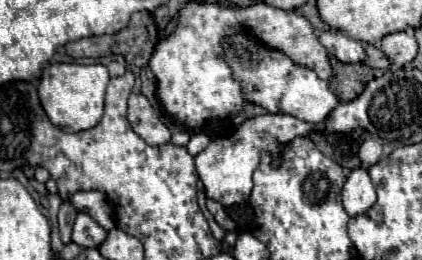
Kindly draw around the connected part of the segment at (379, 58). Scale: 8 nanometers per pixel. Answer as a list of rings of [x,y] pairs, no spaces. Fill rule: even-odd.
[[[365,44],[365,54],[367,54],[365,62],[367,62],[371,68],[381,68],[381,70],[387,70],[387,68],[391,66],[391,64],[389,64],[389,60],[385,58],[385,54],[383,54],[379,48],[371,46],[371,44]]]

